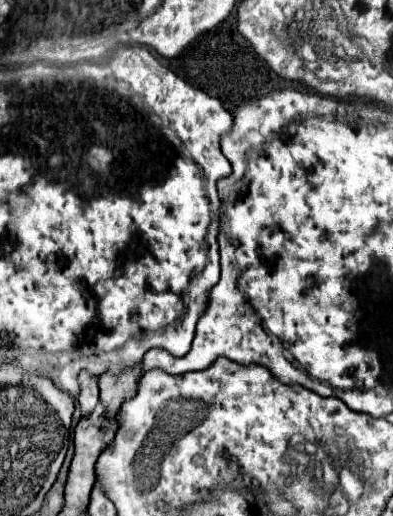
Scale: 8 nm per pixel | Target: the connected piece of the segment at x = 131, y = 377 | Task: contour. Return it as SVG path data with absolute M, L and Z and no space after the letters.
M133 366L121 374L103 374L99 378L99 402L105 408L105 416L117 414L121 404L137 392L137 382L141 378L141 366Z

